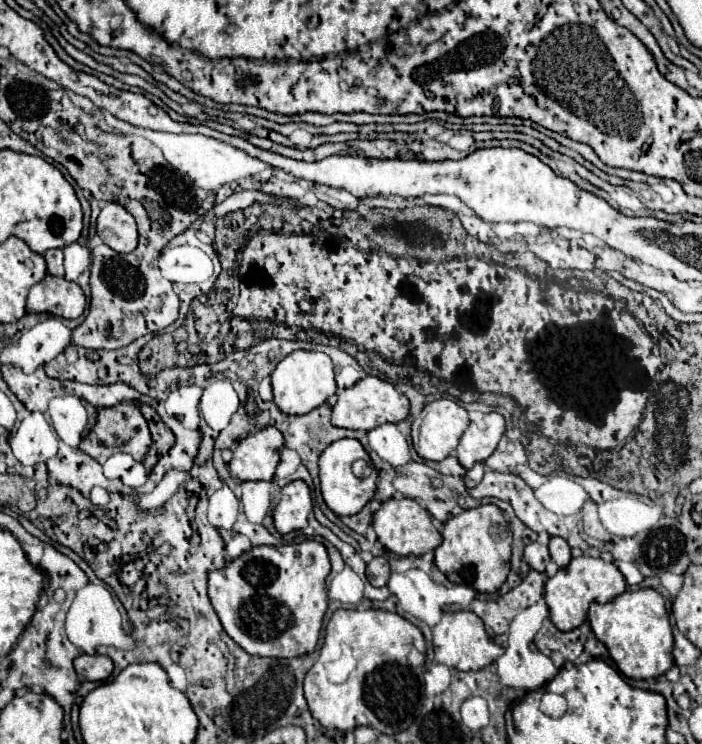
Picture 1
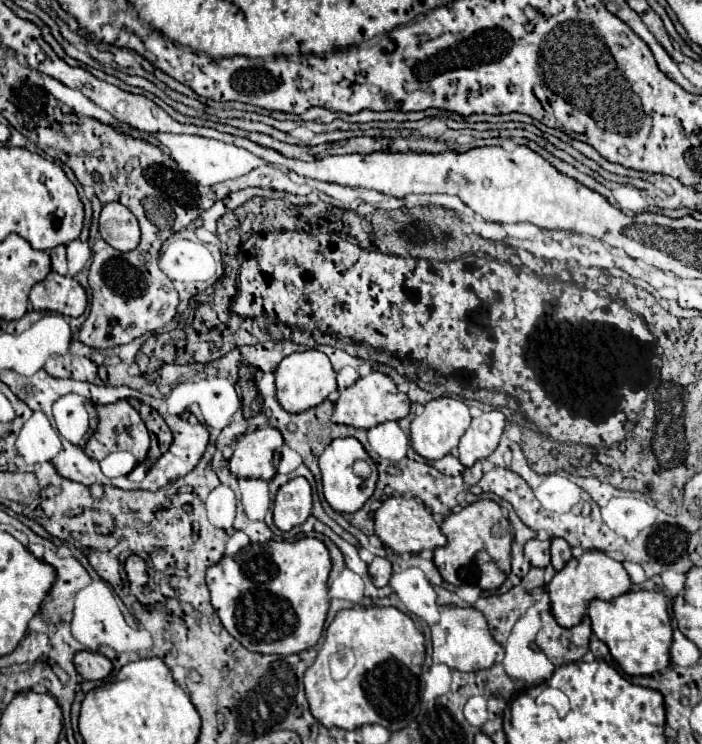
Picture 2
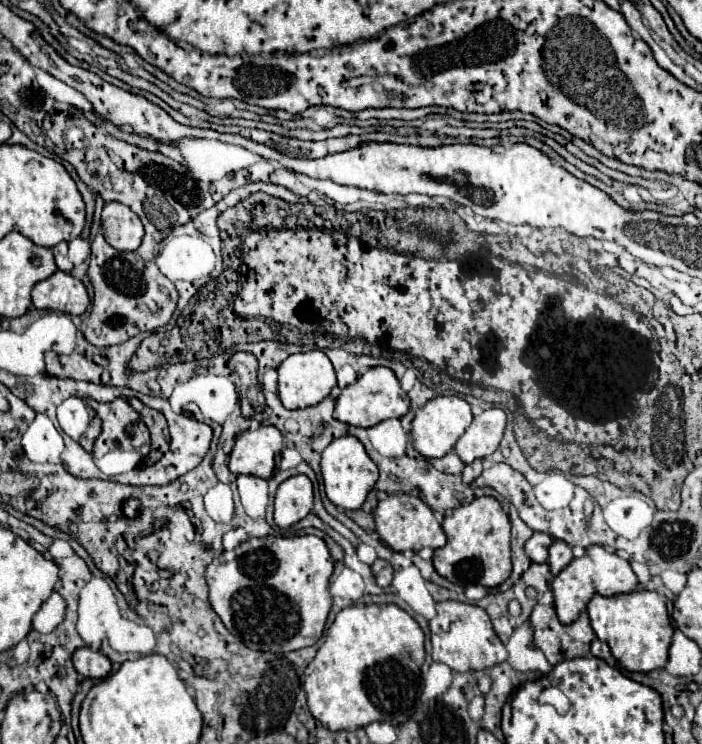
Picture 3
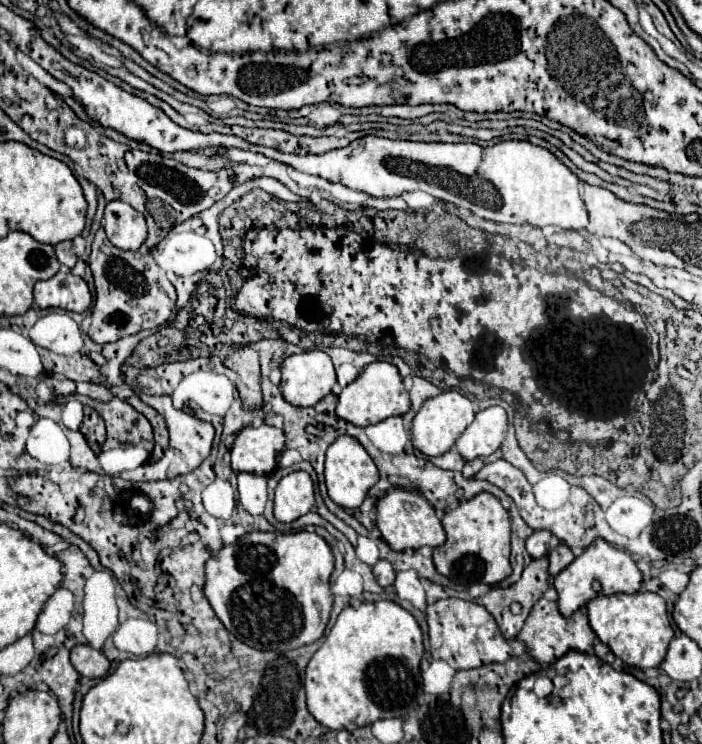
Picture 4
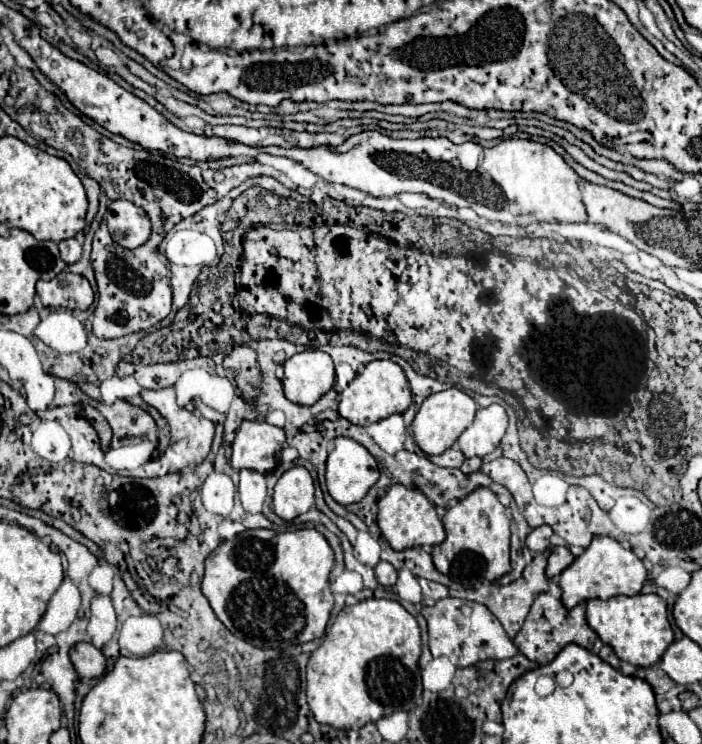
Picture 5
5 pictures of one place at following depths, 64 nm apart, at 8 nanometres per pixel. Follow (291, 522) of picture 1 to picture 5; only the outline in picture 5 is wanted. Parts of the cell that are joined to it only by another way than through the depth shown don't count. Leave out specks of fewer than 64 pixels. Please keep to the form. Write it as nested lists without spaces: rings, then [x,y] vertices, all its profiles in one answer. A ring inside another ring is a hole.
[[[304,466],[286,470],[274,486],[274,512],[292,520],[314,506],[314,480]]]

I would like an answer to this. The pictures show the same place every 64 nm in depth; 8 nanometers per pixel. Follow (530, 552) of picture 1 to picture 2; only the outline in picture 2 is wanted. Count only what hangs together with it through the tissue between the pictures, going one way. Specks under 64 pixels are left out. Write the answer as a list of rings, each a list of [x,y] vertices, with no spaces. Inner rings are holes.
[[[532,538],[524,546],[524,556],[532,566],[548,566],[550,564],[550,540]]]

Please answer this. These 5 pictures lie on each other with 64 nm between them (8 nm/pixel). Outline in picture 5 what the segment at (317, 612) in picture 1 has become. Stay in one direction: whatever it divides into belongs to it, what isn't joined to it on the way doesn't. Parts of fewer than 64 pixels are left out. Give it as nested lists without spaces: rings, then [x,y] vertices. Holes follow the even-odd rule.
[[[266,528],[244,530],[232,540],[224,540],[208,558],[206,574],[202,578],[202,594],[208,598],[218,620],[238,638],[258,648],[286,648],[320,638],[326,630],[334,594],[330,590],[330,570],[334,566],[334,552],[328,540],[314,528],[300,528],[294,532],[274,532]]]

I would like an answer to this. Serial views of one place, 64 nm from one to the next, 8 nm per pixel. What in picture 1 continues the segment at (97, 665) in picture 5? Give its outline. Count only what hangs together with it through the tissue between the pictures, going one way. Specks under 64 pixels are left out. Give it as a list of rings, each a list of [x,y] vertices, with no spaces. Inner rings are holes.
[[[80,654],[76,660],[74,660],[74,668],[78,672],[80,678],[84,680],[106,680],[110,674],[112,674],[112,660],[108,656],[88,656],[88,654]]]

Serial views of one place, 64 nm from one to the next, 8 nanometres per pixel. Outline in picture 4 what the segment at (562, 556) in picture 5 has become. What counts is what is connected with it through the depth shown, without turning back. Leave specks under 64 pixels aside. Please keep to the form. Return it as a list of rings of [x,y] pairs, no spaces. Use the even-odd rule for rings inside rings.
[[[558,544],[556,548],[552,548],[548,552],[548,558],[550,558],[550,576],[556,576],[558,572],[562,572],[572,560],[574,560],[574,554],[570,552],[570,548],[566,544]]]

